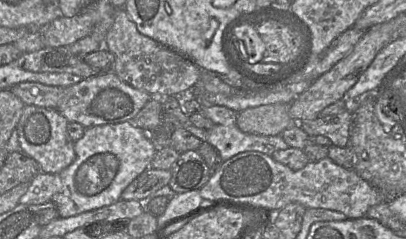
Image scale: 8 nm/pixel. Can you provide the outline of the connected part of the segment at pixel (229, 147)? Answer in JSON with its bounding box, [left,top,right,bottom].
[207,124,288,162]

